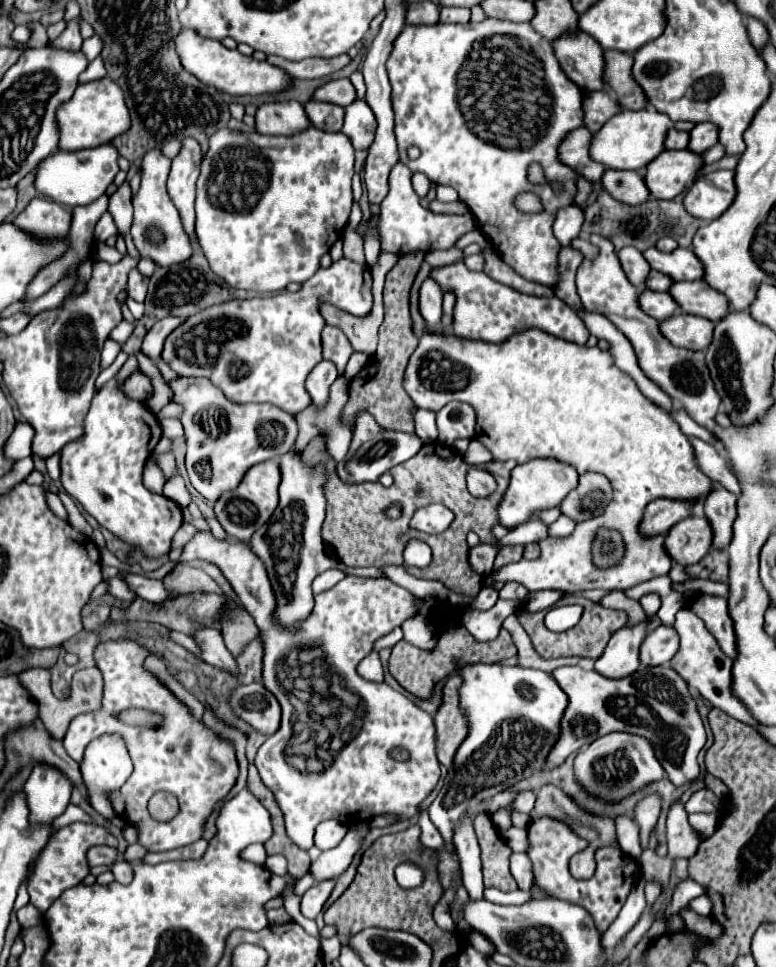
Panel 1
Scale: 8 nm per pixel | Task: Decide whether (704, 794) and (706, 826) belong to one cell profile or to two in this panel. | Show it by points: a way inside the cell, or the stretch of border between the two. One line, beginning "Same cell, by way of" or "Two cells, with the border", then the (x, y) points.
Two cells, with the border (688, 814), (698, 812), (712, 813), (718, 811)

